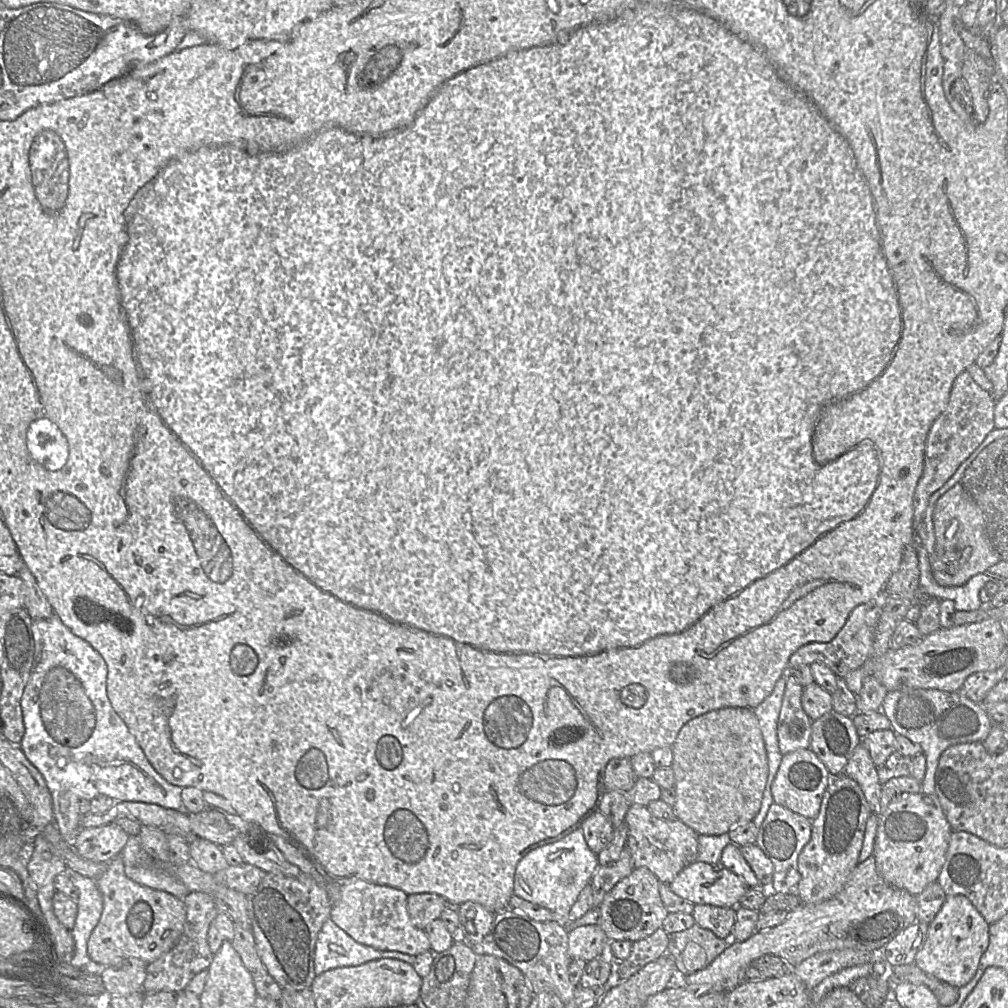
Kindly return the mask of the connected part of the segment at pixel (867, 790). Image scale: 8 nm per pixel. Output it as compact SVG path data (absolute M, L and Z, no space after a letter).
M860 743L855 748L842 774L858 783L871 809L877 815L882 784L878 778L877 766L863 744Z

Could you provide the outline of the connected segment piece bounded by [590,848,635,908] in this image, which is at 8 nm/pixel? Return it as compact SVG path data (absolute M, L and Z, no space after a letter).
M625 848L621 857L606 866L599 866L591 877L593 908L598 908L605 895L635 869L630 851Z

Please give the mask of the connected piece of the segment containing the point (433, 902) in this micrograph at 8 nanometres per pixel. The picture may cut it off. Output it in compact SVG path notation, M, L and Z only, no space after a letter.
M433 893L408 895L407 912L412 924L424 930L432 921L439 919L448 903Z

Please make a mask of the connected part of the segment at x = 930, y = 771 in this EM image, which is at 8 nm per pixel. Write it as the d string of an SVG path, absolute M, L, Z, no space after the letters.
M901 686L886 694L881 712L889 719L891 730L896 735L903 735L921 747L926 758L921 792L928 795L935 793L934 776L941 753L953 745L982 742L994 724L982 704L970 701L959 692L937 689Z

